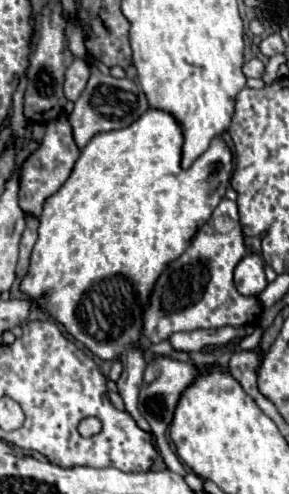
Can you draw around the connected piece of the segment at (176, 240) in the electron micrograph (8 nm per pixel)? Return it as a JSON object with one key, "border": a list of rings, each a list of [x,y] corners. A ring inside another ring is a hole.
{"border":[[[154,108],[124,130],[96,134],[80,152],[70,178],[56,194],[46,198],[38,218],[38,240],[30,256],[30,266],[20,282],[20,292],[32,298],[38,308],[48,312],[92,354],[102,360],[122,360],[124,372],[118,380],[118,392],[128,414],[148,434],[152,434],[152,428],[138,412],[138,390],[146,368],[142,350],[138,350],[142,312],[144,306],[148,306],[156,278],[190,246],[196,230],[210,218],[212,210],[222,200],[232,174],[232,154],[222,138],[216,138],[208,152],[188,170],[180,168],[182,142],[180,124],[170,114]]]}

